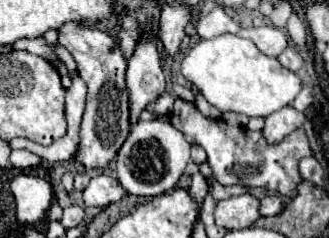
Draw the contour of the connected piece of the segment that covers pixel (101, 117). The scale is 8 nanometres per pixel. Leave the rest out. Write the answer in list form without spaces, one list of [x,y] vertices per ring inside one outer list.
[[[67,22],[59,28],[59,42],[71,52],[77,62],[77,70],[87,84],[87,106],[81,122],[81,142],[77,150],[77,160],[83,162],[87,170],[107,166],[129,134],[129,104],[125,86],[127,60],[119,52],[115,40],[97,28]]]

